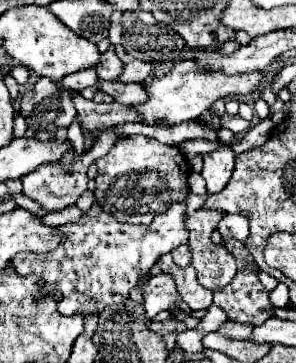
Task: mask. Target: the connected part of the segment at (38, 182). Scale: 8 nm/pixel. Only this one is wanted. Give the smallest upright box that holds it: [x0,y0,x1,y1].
[22,150,94,212]

